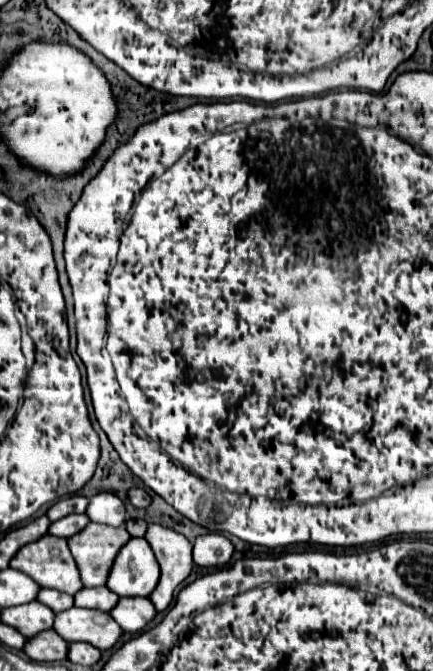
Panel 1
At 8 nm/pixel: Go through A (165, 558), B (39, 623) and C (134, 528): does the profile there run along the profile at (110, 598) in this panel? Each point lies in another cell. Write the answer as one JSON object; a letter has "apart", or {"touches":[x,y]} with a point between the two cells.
{"A":"apart","B":"apart","C":"apart"}

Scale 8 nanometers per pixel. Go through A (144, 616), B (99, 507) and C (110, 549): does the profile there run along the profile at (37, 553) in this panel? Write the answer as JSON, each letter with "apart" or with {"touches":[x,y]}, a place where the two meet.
{"A":"apart","B":"apart","C":{"touches":[75,562]}}

